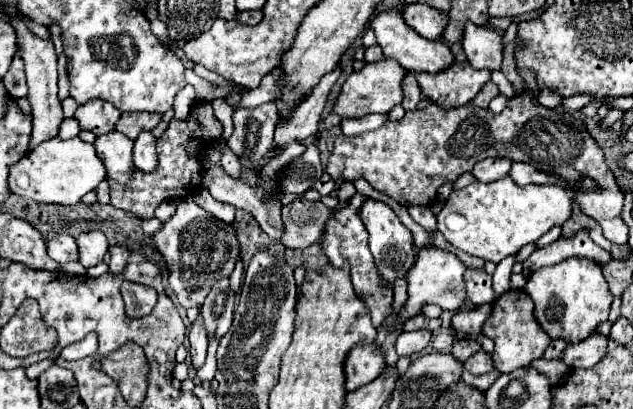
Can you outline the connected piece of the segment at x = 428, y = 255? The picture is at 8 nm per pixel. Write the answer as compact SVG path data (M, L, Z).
M436 246L422 248L418 252L416 264L412 266L412 270L410 270L408 278L406 278L408 280L408 302L402 308L400 318L408 320L408 318L420 314L420 308L424 304L438 304L442 310L450 310L450 312L462 308L462 304L466 302L466 296L464 296L464 272L466 272L466 266L458 260L456 254L440 250Z

